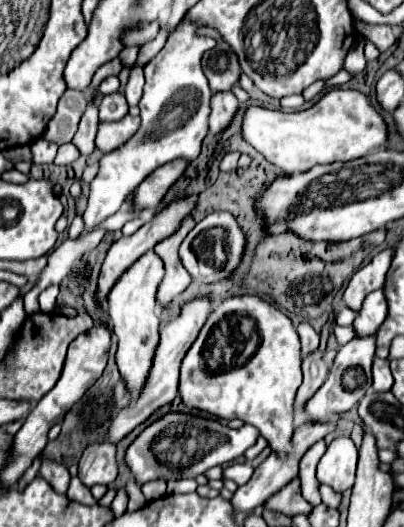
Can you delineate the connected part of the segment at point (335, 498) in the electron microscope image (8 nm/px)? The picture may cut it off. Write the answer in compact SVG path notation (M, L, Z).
M319 485L319 491L321 491L321 497L323 497L325 505L329 505L329 507L339 507L341 505L341 501L343 501L343 495L341 493L335 493L327 485Z

